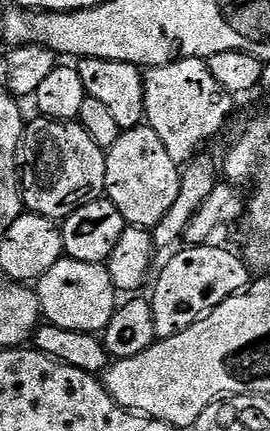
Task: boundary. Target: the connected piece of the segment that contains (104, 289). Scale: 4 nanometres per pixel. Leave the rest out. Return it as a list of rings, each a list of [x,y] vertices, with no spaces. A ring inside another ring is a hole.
[[[67,256],[36,282],[35,292],[41,304],[42,318],[67,331],[100,334],[107,323],[111,323],[111,315],[119,304],[117,288],[111,283],[111,275],[104,264],[83,263]]]

